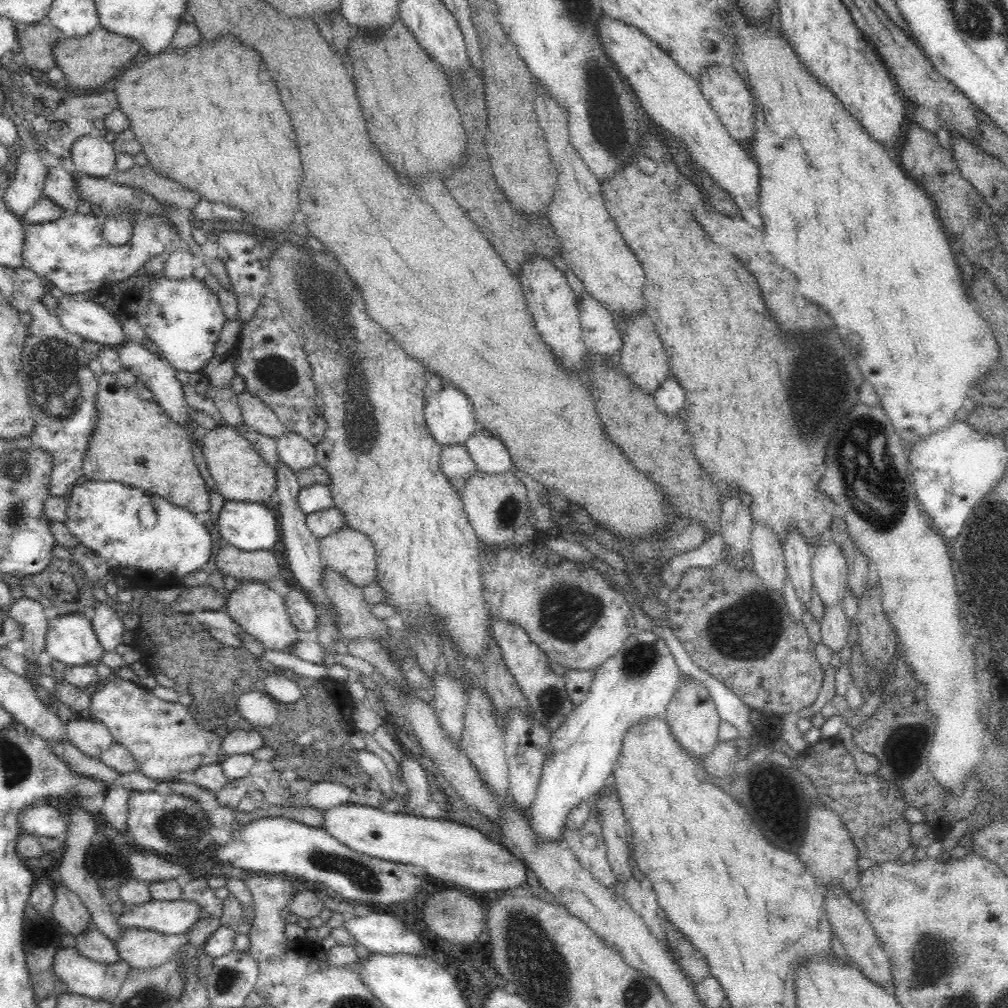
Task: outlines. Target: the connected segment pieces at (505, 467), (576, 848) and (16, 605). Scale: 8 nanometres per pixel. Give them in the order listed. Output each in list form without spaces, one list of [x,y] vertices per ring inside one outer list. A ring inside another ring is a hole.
[[[476,429],[464,445],[476,469],[485,474],[504,474],[513,469],[506,445],[486,429]]]
[[[590,809],[588,818],[579,828],[570,828],[566,824],[563,841],[572,849],[579,863],[606,888],[613,888],[617,877],[607,859],[607,850],[597,812]]]
[[[26,597],[13,601],[8,610],[8,614],[20,625],[20,639],[25,647],[23,655],[27,662],[25,677],[34,684],[42,676],[36,660],[44,652],[48,619],[44,615],[43,606]]]

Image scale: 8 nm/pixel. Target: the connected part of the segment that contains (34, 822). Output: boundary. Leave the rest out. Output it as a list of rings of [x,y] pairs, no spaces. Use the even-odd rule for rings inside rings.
[[[45,803],[41,806],[24,808],[21,817],[21,828],[28,834],[46,837],[63,837],[66,821],[60,811]]]

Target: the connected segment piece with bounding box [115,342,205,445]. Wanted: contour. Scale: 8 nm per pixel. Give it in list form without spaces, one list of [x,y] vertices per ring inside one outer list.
[[[126,342],[126,344],[120,344],[116,346],[116,351],[120,355],[120,363],[124,369],[131,370],[138,378],[142,381],[154,395],[154,401],[158,403],[162,410],[173,420],[181,426],[192,440],[198,441],[198,444],[203,444],[204,429],[200,427],[194,419],[196,411],[192,409],[186,398],[184,397],[184,390],[182,389],[183,384],[176,379],[177,369],[175,369],[163,356],[155,355],[148,351],[143,344]]]

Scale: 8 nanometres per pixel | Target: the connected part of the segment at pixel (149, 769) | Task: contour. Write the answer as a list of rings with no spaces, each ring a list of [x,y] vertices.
[[[111,677],[103,681],[103,686],[90,694],[90,697],[91,718],[102,721],[108,727],[113,743],[128,749],[135,758],[137,769],[148,778],[159,782],[174,782],[182,772],[194,772],[200,766],[220,763],[223,760],[223,738],[204,730],[196,722],[190,712],[192,704],[189,701],[186,705],[182,705],[179,701],[164,701],[154,695],[150,689],[120,677]]]

